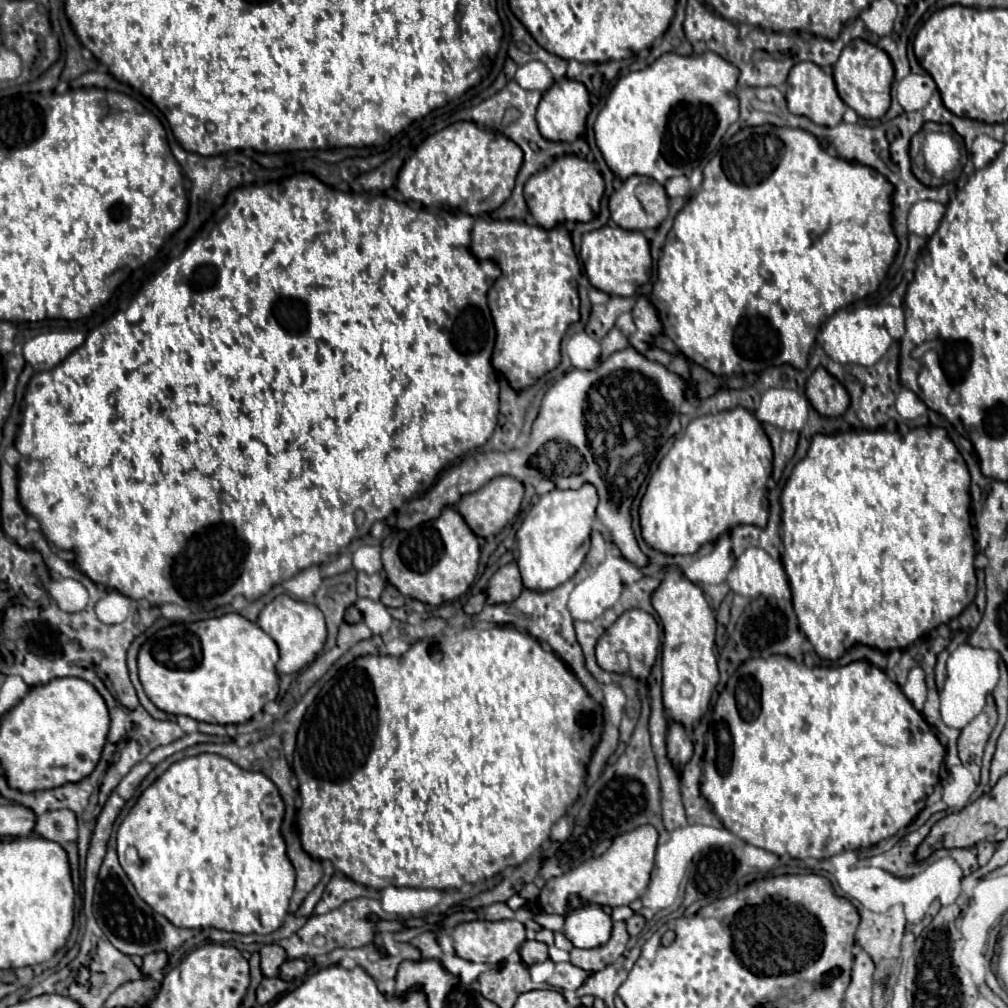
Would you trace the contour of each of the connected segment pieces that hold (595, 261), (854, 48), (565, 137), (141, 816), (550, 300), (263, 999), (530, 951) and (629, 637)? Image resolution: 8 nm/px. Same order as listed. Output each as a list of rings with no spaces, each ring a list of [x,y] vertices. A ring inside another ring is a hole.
[[[604,225],[600,229],[584,233],[580,259],[584,263],[590,283],[608,295],[632,297],[640,285],[650,281],[652,275],[648,239],[640,231],[628,231],[618,225]]]
[[[852,39],[834,65],[834,81],[842,101],[864,119],[880,119],[890,107],[890,87],[894,79],[894,65],[886,51],[864,39]]]
[[[562,77],[542,95],[542,101],[540,101],[538,113],[536,113],[536,121],[538,121],[540,133],[548,141],[574,141],[576,137],[582,135],[588,113],[590,113],[590,99],[588,99],[588,91],[586,91],[584,83]]]
[[[220,755],[186,757],[158,777],[120,823],[116,833],[120,865],[138,895],[176,927],[214,927],[244,935],[268,935],[284,923],[296,875],[280,831],[282,819],[284,801],[264,773],[244,771]],[[226,803],[244,803],[244,811]],[[128,847],[136,847],[136,863],[126,861]]]
[[[482,217],[476,219],[474,231],[472,231],[472,243],[470,251],[478,259],[494,259],[502,275],[496,279],[492,289],[488,291],[488,305],[492,309],[492,319],[496,325],[496,347],[492,355],[492,365],[496,371],[504,373],[510,381],[510,385],[520,391],[528,385],[532,385],[540,375],[548,373],[560,363],[560,341],[574,321],[580,319],[580,299],[578,299],[578,275],[580,265],[578,257],[572,247],[570,233],[566,231],[564,223],[556,225],[554,229],[542,229],[538,231],[536,225],[526,225],[524,221],[486,221]]]
[[[274,977],[274,979],[264,979],[258,989],[256,989],[256,1001],[260,1005],[266,1005],[270,1003],[272,999],[276,999],[280,993],[284,993],[288,989],[288,983],[280,981],[280,977]]]
[[[528,939],[522,943],[520,947],[520,957],[526,965],[534,965],[534,963],[542,963],[548,959],[548,947],[546,943],[540,943],[540,941],[534,941],[534,939]]]
[[[630,609],[630,611],[624,611],[616,619],[616,623],[612,627],[608,627],[606,633],[600,637],[600,641],[596,645],[596,659],[598,659],[598,665],[606,671],[630,673],[638,679],[646,679],[654,665],[658,645],[660,645],[660,629],[658,629],[656,619],[642,609]],[[622,653],[626,653],[626,657],[628,657],[626,669],[622,667]]]

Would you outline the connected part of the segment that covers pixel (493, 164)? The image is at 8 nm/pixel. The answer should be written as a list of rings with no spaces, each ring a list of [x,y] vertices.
[[[458,121],[428,136],[404,163],[398,175],[398,191],[406,199],[439,207],[444,211],[464,211],[482,215],[498,209],[512,193],[522,149],[496,131],[484,131],[472,121]]]

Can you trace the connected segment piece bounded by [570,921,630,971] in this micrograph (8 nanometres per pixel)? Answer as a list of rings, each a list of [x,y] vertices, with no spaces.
[[[616,921],[612,929],[612,941],[604,945],[604,949],[572,949],[570,951],[570,963],[586,969],[586,971],[600,971],[606,965],[614,963],[626,949],[628,943],[628,931],[624,921]]]

